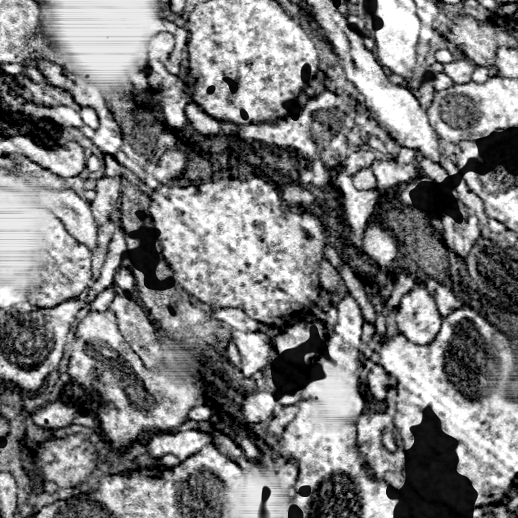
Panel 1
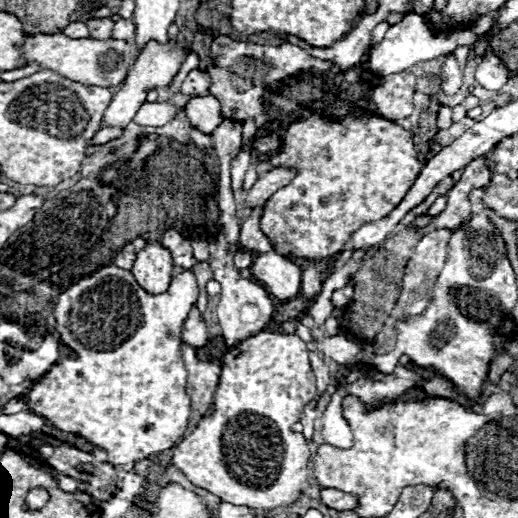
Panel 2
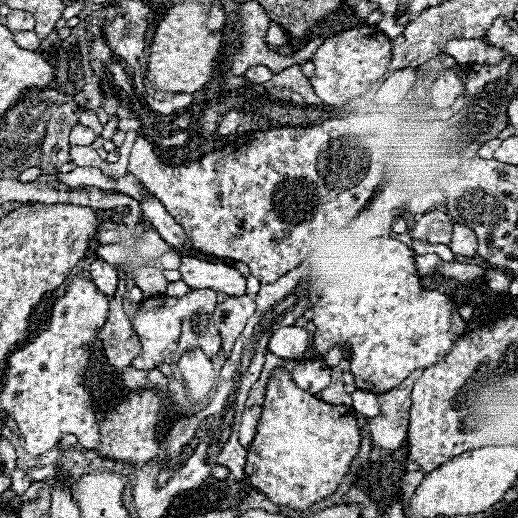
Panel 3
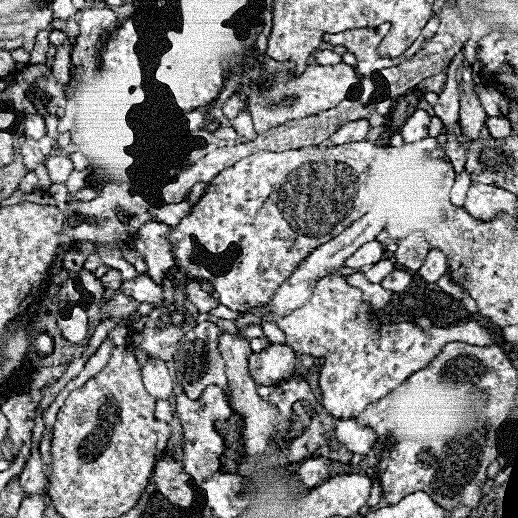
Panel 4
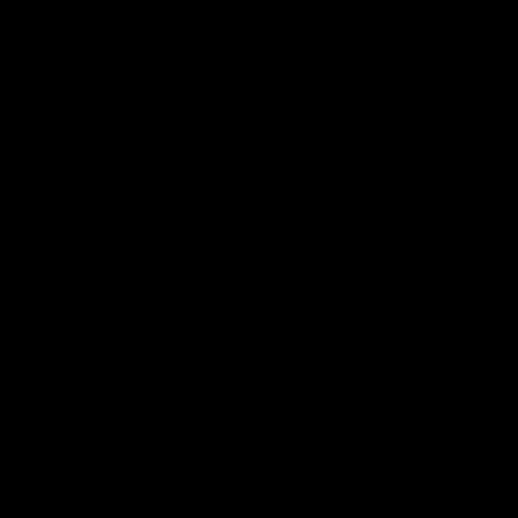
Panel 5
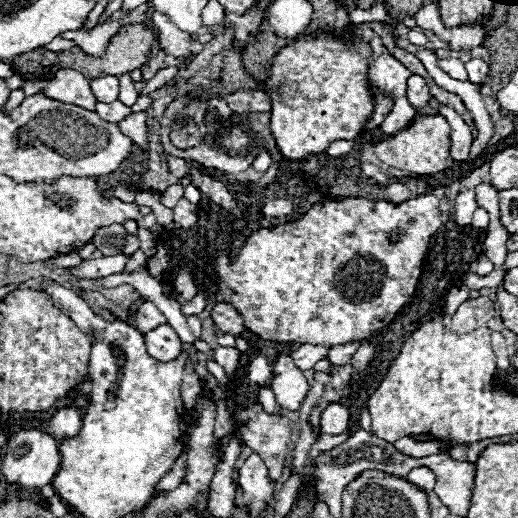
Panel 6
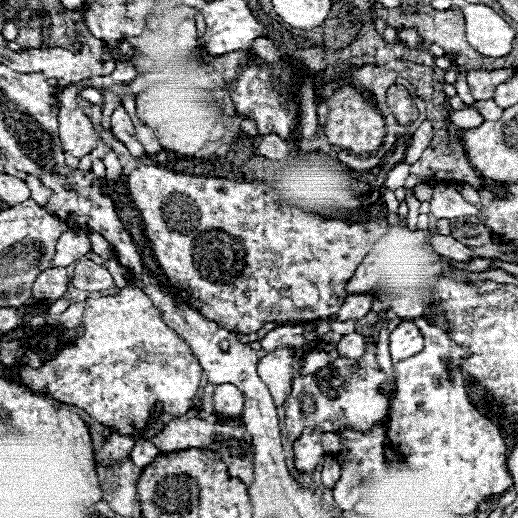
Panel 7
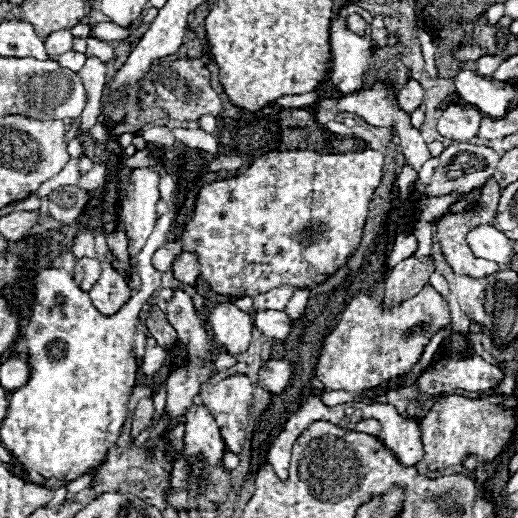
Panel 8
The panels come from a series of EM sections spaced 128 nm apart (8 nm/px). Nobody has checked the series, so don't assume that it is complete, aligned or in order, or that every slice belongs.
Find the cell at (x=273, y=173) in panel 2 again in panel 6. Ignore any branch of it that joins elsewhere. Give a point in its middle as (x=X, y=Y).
(x=230, y=321)

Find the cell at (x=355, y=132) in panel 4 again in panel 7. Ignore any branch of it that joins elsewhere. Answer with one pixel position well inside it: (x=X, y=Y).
(x=121, y=127)

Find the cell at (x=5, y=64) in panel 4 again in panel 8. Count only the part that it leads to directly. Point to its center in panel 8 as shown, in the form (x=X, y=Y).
(x=18, y=39)

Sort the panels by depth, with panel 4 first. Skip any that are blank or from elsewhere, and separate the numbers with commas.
4, 3, 7, 6, 8, 1, 2

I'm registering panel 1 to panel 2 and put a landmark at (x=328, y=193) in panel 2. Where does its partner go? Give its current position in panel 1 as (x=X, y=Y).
(x=240, y=260)

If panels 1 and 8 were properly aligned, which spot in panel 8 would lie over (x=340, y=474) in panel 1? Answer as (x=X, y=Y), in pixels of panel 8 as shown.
(x=194, y=450)

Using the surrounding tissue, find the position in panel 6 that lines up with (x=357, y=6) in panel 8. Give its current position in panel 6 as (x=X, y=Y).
(x=409, y=55)

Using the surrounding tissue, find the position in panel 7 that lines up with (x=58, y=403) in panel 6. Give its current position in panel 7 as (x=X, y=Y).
(x=508, y=401)

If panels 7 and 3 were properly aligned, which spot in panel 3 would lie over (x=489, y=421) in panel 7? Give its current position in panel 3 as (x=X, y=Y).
(x=19, y=348)

